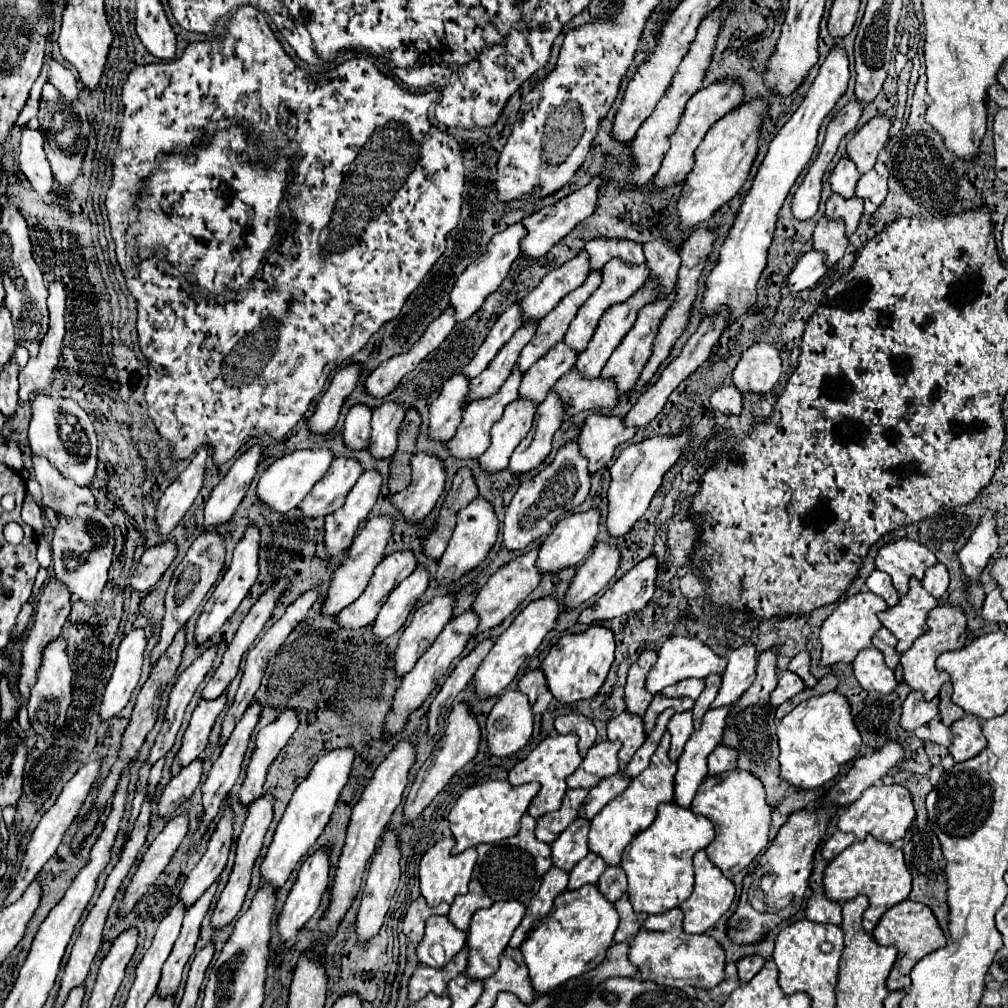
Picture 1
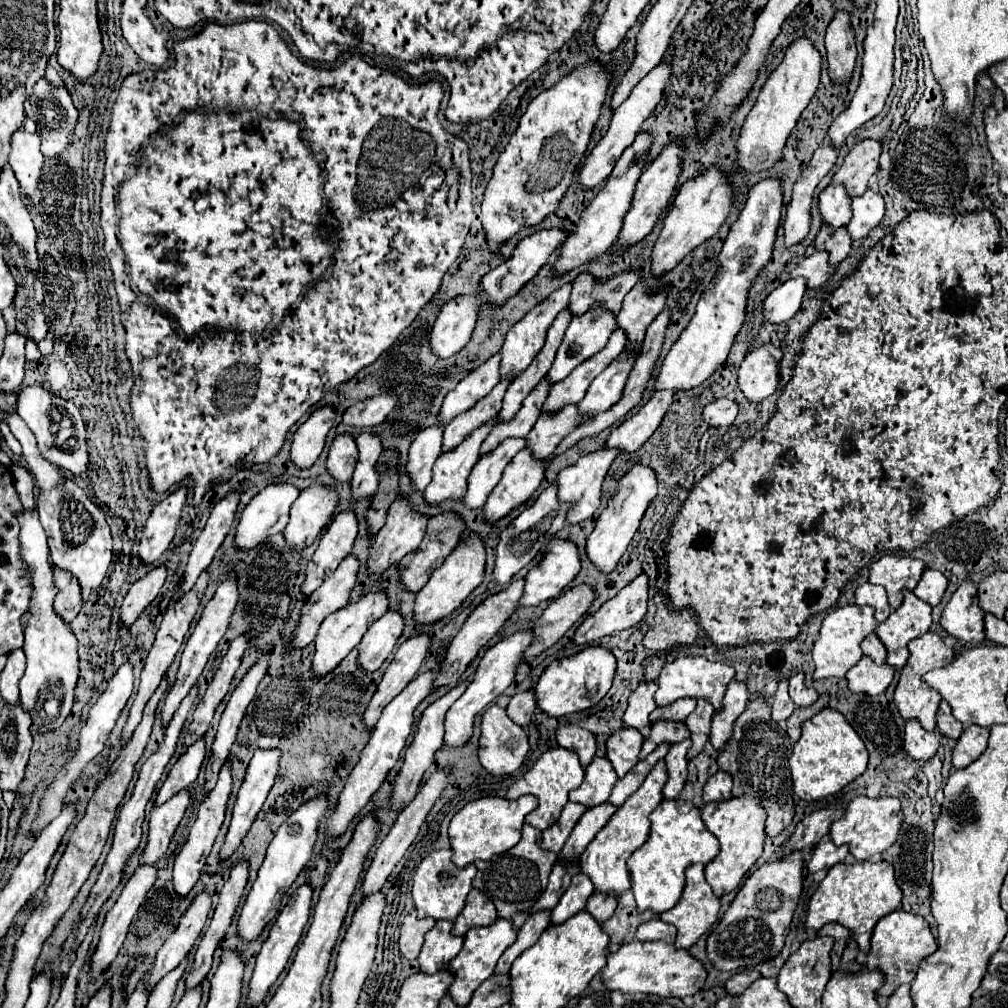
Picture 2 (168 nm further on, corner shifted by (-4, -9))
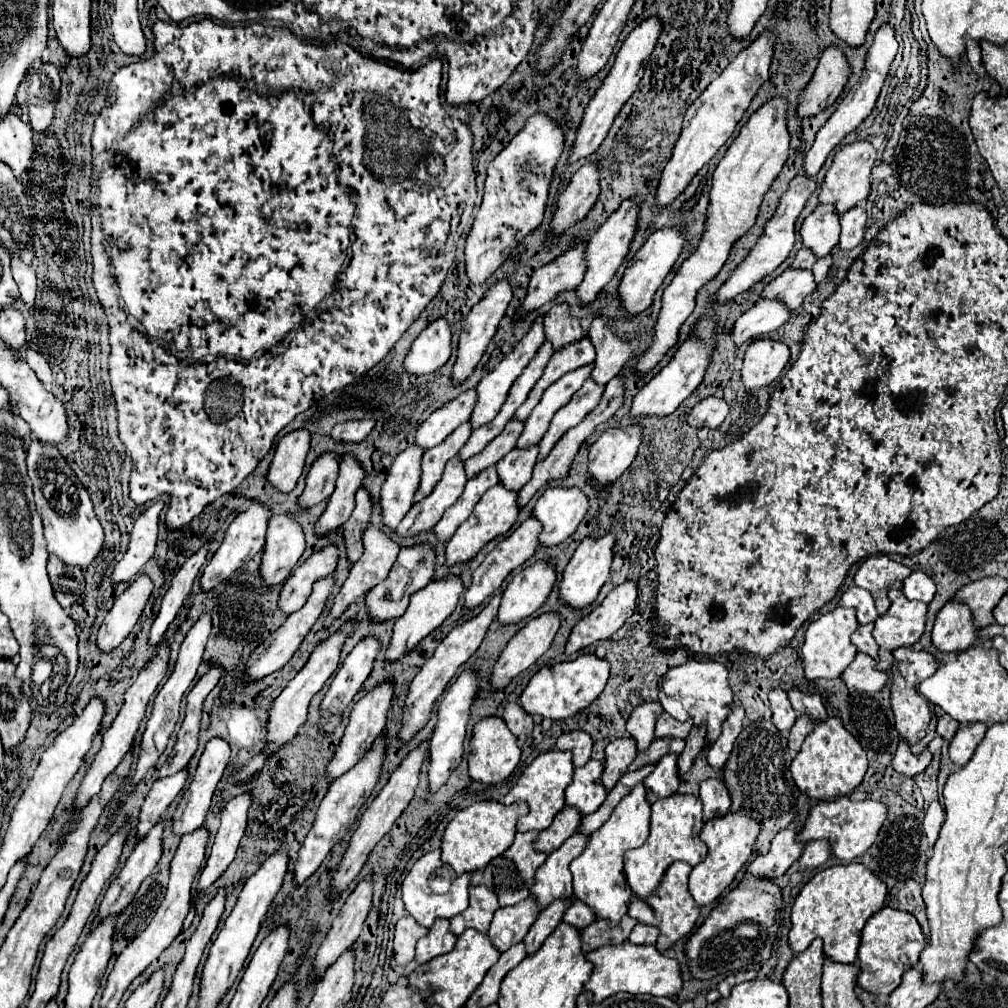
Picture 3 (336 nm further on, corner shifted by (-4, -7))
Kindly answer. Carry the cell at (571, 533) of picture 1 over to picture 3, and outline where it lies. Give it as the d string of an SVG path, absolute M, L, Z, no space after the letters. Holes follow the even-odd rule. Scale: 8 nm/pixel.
M550 561L522 569L504 589L496 621L500 625L514 625L530 617L546 601L556 581L558 575Z

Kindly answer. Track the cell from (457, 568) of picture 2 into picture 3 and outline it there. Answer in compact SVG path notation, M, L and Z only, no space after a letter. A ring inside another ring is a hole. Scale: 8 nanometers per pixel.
M448 577L448 579L442 579L442 581L432 581L428 583L424 589L416 591L410 599L410 605L406 609L406 613L394 623L394 631L392 631L392 639L388 643L388 649L386 649L386 655L384 655L384 661L398 661L402 659L406 653L410 653L426 635L430 635L436 627L442 625L442 621L454 611L454 607L458 605L458 599L460 599L460 593L462 593L462 581L460 577Z

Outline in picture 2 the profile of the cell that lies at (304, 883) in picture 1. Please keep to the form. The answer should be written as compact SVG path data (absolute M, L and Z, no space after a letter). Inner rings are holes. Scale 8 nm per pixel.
M304 883L302 887L298 887L294 891L294 895L290 897L290 901L286 903L286 907L280 911L280 915L276 917L272 929L270 929L270 935L268 939L264 941L262 945L262 951L258 953L258 959L256 959L256 969L254 969L254 975L250 979L250 989L248 989L248 1005L258 1005L264 1001L270 985L278 979L278 975L284 971L286 963L288 963L288 957L292 955L294 947L298 945L300 937L302 937L302 931L310 919L310 911L312 911L312 885L310 883Z

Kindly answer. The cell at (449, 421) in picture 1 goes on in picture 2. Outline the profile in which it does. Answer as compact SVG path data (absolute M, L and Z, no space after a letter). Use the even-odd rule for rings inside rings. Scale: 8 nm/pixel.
M442 425L426 427L416 433L416 437L410 445L410 457L408 457L406 471L420 491L424 491L432 479L434 461L442 453L440 441L444 439L444 429L446 427L442 427Z

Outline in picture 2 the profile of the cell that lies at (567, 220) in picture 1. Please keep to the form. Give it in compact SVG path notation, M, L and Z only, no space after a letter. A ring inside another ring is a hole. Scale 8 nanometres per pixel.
M552 227L552 229L538 229L532 235L520 239L518 245L516 245L516 249L514 249L514 253L512 253L512 257L508 261L500 263L490 273L484 275L482 287L488 293L488 303L502 305L510 295L518 293L540 271L540 267L550 259L550 255L558 249L558 245L562 245L562 241L566 241L566 237L568 237L568 233L564 233L558 227Z

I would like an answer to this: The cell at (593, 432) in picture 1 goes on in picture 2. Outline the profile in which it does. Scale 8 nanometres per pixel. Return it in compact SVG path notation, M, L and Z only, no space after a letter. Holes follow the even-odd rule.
M602 447L560 471L556 481L560 501L576 501L576 507L568 515L568 523L580 523L594 515L600 505L602 481L618 453L620 449Z

